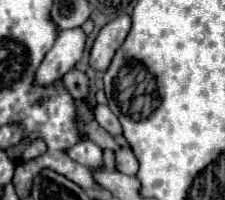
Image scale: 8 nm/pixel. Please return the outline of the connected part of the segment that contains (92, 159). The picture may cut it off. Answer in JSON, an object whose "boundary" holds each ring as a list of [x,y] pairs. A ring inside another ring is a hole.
{"boundary":[[[93,141],[77,143],[75,147],[69,149],[69,157],[89,169],[95,169],[95,171],[103,169],[103,149]]]}

